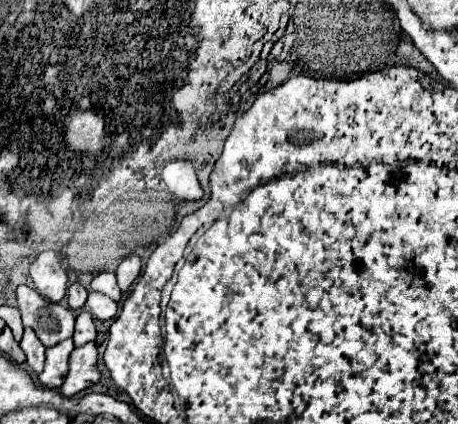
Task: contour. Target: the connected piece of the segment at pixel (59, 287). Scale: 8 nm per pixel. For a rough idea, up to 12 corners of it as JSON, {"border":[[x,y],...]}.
{"border":[[54,251],[30,265],[30,277],[50,301],[66,295],[66,271]]}

